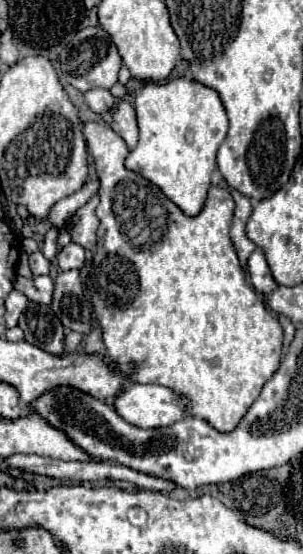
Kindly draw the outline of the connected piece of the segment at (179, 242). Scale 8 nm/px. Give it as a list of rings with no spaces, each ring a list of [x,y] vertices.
[[[87,123],[83,127],[83,133],[85,133],[87,145],[89,145],[89,155],[95,159],[97,175],[101,179],[101,189],[99,189],[101,203],[97,207],[97,217],[99,217],[101,225],[99,225],[99,239],[97,239],[97,253],[95,253],[95,259],[93,259],[93,269],[89,271],[89,277],[87,277],[87,293],[91,295],[95,317],[97,317],[101,329],[103,329],[103,341],[105,341],[105,347],[107,347],[107,353],[109,353],[111,361],[115,361],[115,363],[135,363],[137,371],[131,375],[131,381],[135,381],[135,383],[157,383],[157,385],[169,387],[177,393],[183,393],[189,399],[189,409],[187,409],[189,415],[203,417],[217,431],[233,431],[239,425],[239,421],[243,419],[243,415],[247,413],[247,409],[253,405],[253,401],[259,397],[263,385],[279,369],[279,359],[281,359],[281,349],[283,349],[283,327],[281,327],[279,319],[257,299],[255,289],[245,279],[245,273],[243,273],[243,267],[239,263],[237,251],[235,251],[233,241],[229,237],[233,209],[235,209],[231,193],[221,189],[221,187],[211,187],[209,197],[207,197],[205,207],[201,209],[201,213],[195,215],[195,217],[189,217],[175,203],[171,203],[159,187],[155,187],[151,181],[141,177],[139,173],[133,173],[133,171],[125,169],[125,157],[129,155],[129,147],[127,147],[127,143],[123,143],[121,135],[117,135],[109,125]]]

